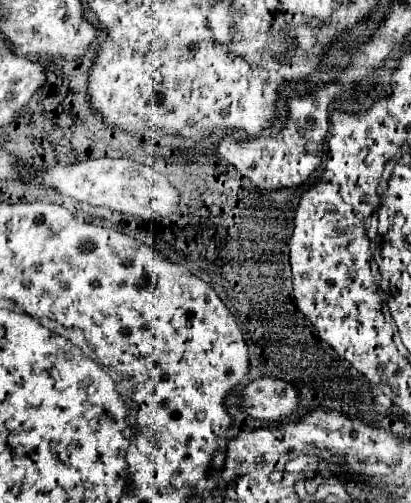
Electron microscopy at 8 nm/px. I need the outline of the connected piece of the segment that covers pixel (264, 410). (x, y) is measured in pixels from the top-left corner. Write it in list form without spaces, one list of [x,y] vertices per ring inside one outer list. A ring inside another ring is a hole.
[[[258,378],[242,390],[244,412],[256,420],[280,420],[296,414],[298,392],[284,380]]]

